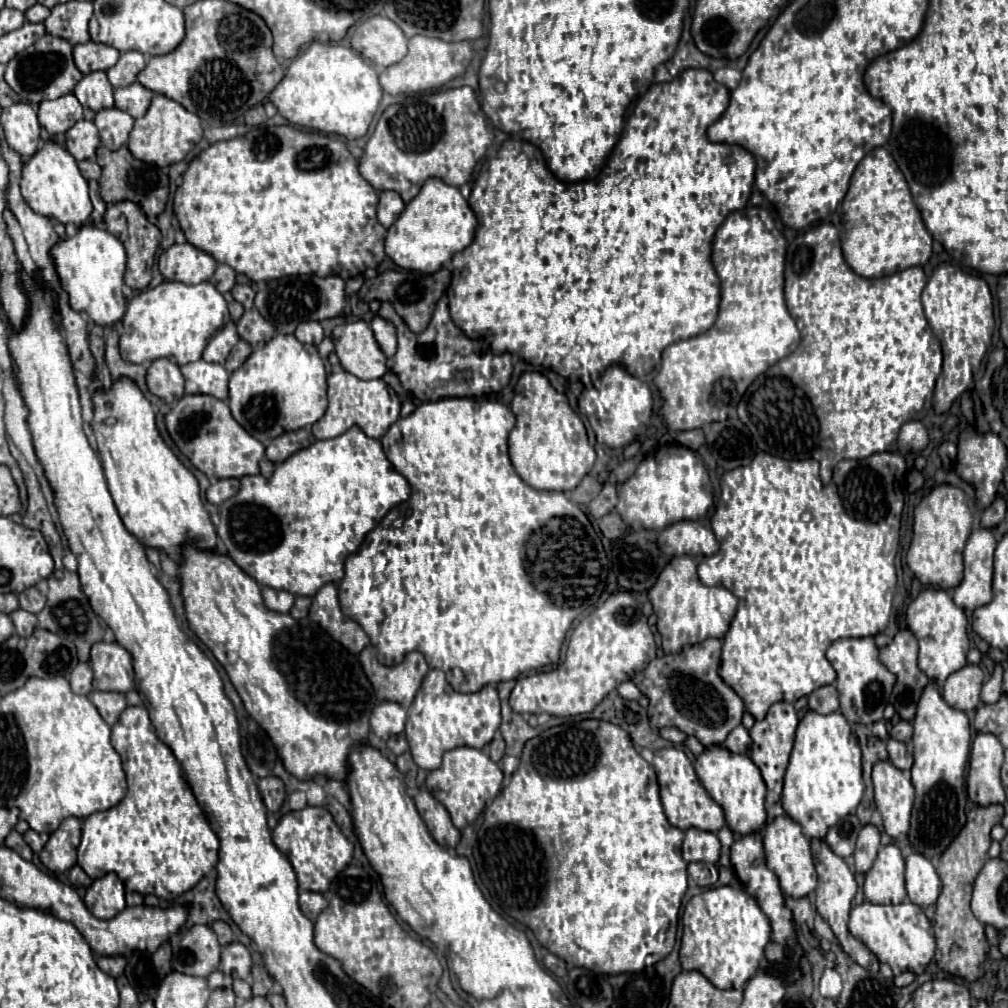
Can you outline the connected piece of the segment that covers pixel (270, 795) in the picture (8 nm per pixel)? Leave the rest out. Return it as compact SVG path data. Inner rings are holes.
M268 776L268 778L260 778L258 780L258 788L262 792L262 798L264 798L264 804L270 812L278 812L284 798L286 798L286 786L280 778L276 776Z

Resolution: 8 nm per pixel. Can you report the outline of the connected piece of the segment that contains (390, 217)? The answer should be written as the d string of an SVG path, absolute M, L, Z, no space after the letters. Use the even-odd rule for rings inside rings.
M386 190L380 194L380 202L378 202L378 222L386 228L390 228L400 212L404 210L404 202L400 198L398 192L392 192L392 190Z

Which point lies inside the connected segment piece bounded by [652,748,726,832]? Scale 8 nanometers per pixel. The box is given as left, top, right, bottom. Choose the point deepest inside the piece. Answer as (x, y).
(686, 804)

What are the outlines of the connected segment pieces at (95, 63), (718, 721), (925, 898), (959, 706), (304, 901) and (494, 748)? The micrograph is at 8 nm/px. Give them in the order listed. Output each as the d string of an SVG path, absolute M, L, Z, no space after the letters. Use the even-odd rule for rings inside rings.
M86 42L74 46L74 62L82 74L90 74L96 70L108 70L118 62L120 52L108 44Z
M704 640L696 646L686 646L682 654L666 654L652 660L634 676L634 684L650 698L648 716L654 730L676 726L688 736L696 736L704 746L720 746L726 736L740 724L744 702L718 676L720 640Z
M912 852L906 858L906 892L910 902L928 908L940 894L940 878L926 856Z
M968 664L948 676L942 688L942 698L956 710L962 712L976 710L980 704L980 690L984 682L982 678L984 678L982 670L974 664Z
M300 892L300 910L310 918L310 920L316 920L318 914L322 912L322 908L326 908L326 900L322 894L318 892Z
M496 732L494 740L490 742L488 752L490 752L490 758L492 758L494 762L500 762L500 758L504 756L504 738L502 738L502 734L500 734L500 732Z

